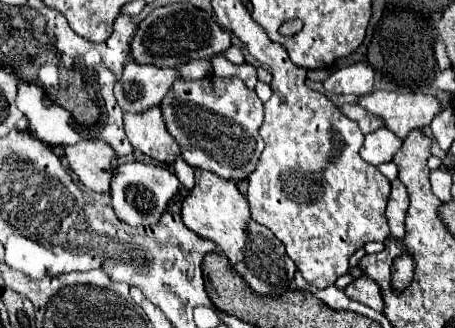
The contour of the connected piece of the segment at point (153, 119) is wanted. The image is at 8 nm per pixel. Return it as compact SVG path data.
M153 106L141 114L125 112L123 126L133 148L141 150L149 158L161 164L173 164L181 156L181 146L167 132L159 106Z

